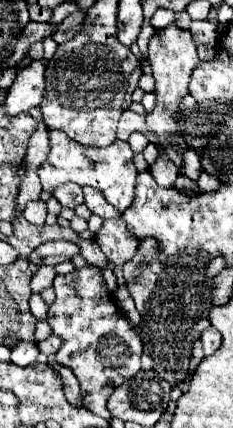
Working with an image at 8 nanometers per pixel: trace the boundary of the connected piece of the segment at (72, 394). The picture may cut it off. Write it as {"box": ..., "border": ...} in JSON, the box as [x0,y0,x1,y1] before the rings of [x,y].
{"box":[57,365,83,407],"border":[[[57,365],[57,373],[63,377],[63,385],[65,385],[65,397],[69,403],[73,403],[73,407],[81,407],[83,405],[83,397],[79,393],[79,383],[77,383],[77,377],[73,375],[71,369],[63,367],[63,365]]]}

